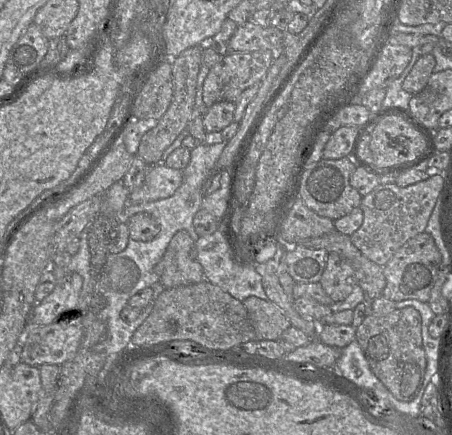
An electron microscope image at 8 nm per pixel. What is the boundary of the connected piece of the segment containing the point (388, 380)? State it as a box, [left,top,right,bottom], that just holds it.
[355,307,426,402]

